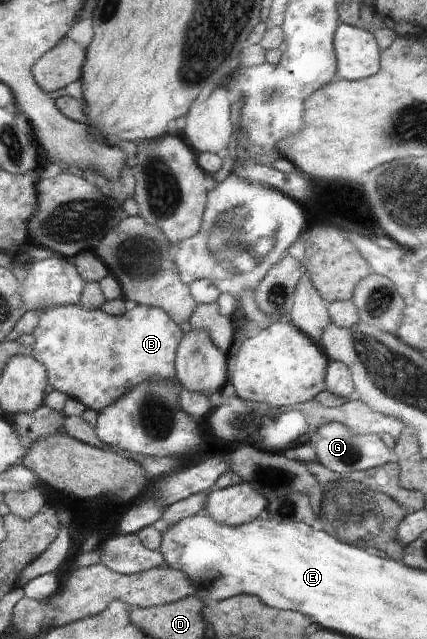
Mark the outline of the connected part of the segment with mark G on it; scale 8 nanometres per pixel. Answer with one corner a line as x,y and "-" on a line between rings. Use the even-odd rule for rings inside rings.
334,421
316,428
315,433
317,440
313,445
317,456
316,461
332,472
350,474
397,462
396,453
380,440
380,435
374,433
359,435
353,433
345,424

